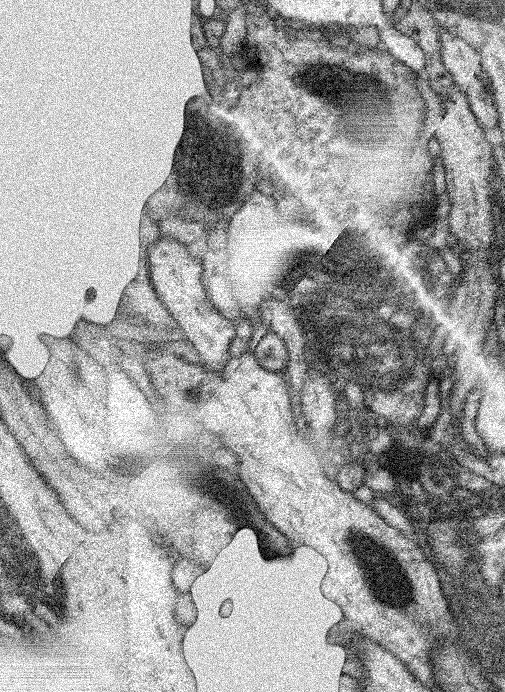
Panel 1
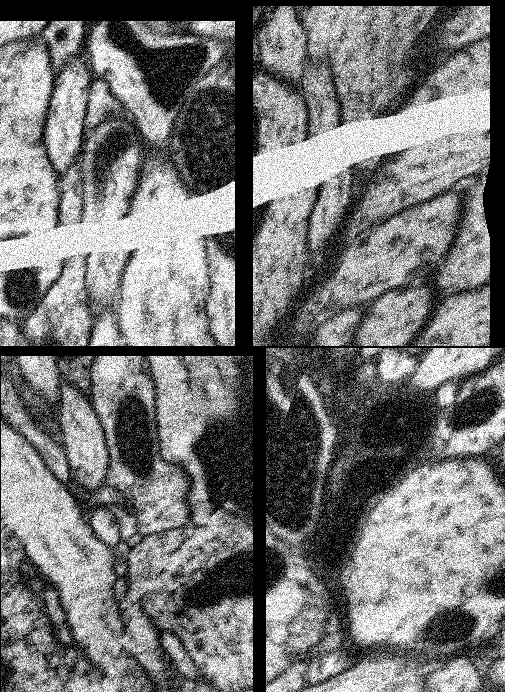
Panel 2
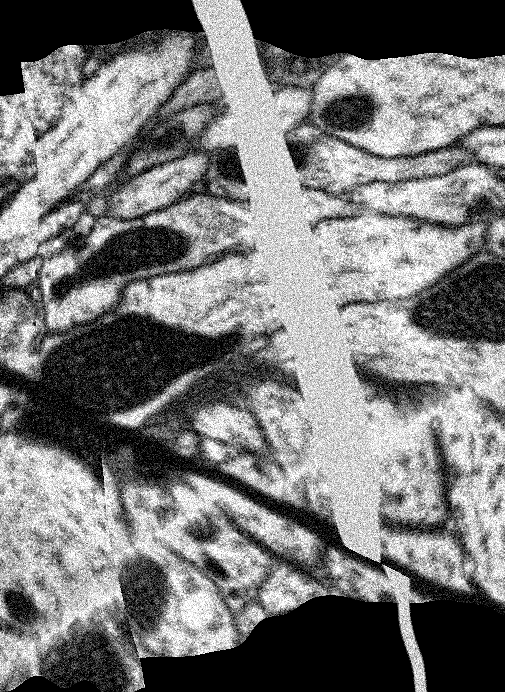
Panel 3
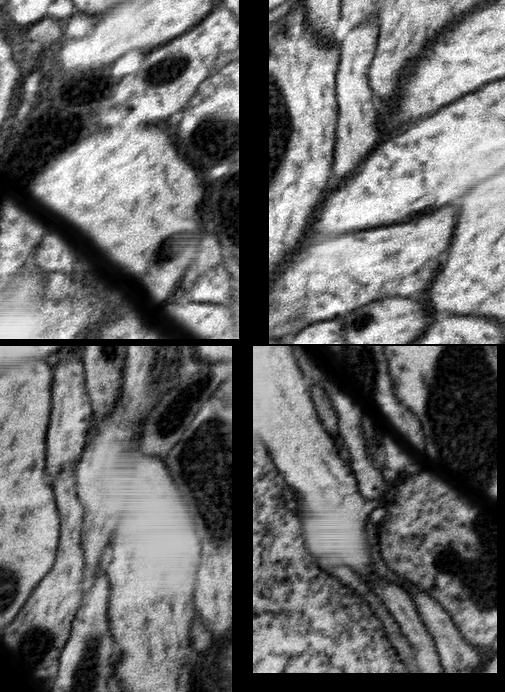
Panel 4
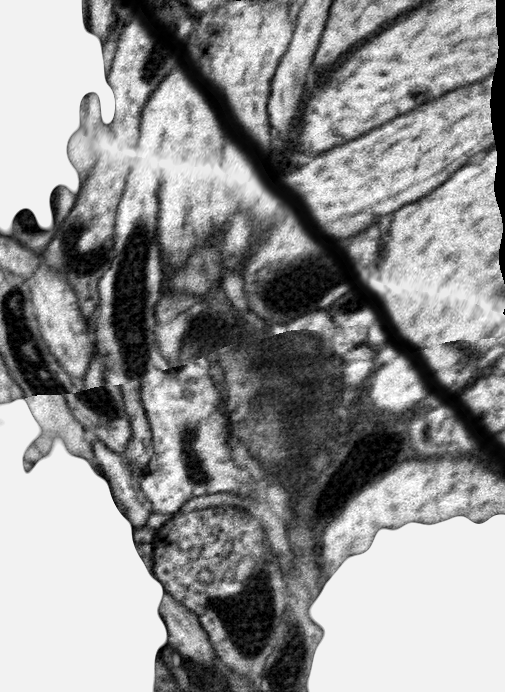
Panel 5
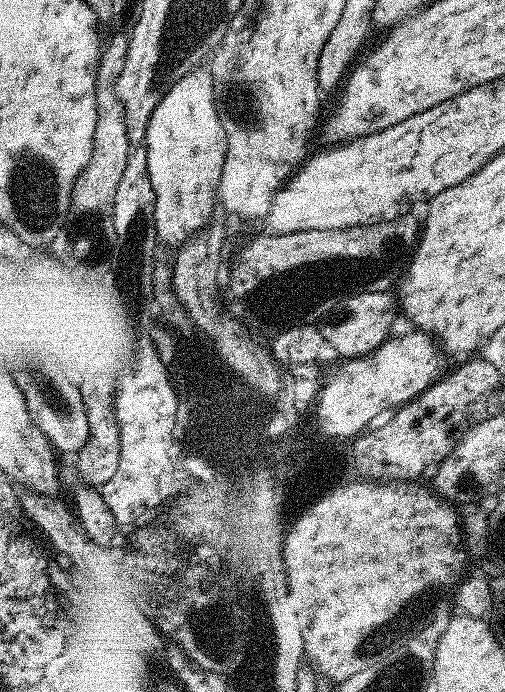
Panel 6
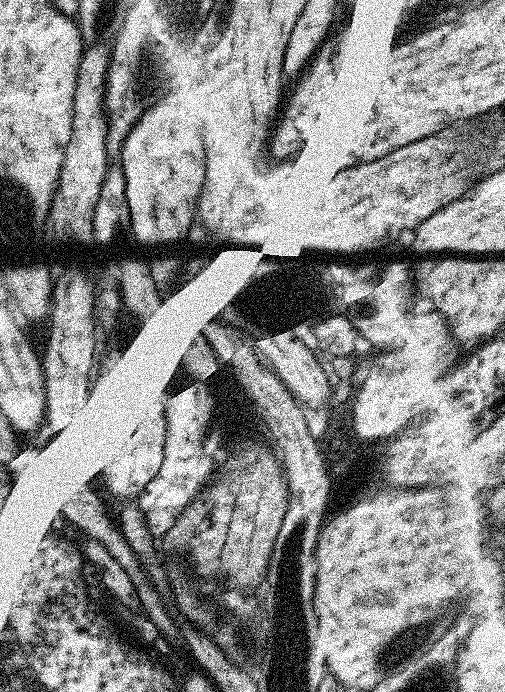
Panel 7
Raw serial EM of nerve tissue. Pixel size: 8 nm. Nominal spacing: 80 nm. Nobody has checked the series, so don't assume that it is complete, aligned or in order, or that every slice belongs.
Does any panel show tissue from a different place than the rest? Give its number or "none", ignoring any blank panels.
1

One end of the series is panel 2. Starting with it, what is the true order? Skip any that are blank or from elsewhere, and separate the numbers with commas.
2, 3, 4, 5, 6, 7

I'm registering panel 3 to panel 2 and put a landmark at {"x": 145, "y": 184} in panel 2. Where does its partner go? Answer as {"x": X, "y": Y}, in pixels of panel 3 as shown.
{"x": 429, "y": 239}

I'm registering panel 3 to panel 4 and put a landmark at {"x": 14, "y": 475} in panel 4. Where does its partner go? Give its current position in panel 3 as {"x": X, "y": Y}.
{"x": 484, "y": 100}

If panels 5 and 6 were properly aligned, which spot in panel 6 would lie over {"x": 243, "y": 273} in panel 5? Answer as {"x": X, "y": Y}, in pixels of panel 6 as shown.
{"x": 236, "y": 282}

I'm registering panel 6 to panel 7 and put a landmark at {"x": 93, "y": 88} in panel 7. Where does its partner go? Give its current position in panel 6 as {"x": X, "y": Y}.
{"x": 119, "y": 64}

